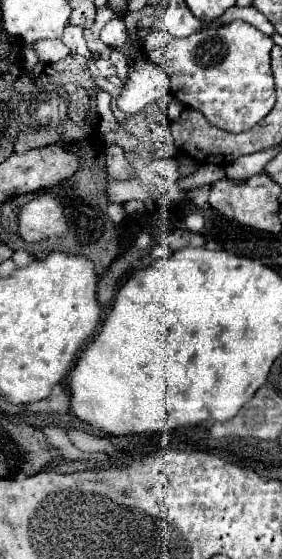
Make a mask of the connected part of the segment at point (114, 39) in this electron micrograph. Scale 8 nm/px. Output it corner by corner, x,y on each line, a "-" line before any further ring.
116,17
116,19
110,19
102,31
100,31
100,39
108,45
126,45
128,43
128,35
126,35
126,27
124,27
124,19

